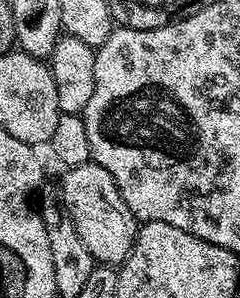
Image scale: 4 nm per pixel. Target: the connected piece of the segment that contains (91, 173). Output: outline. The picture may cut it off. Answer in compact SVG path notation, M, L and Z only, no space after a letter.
M93 160L64 169L62 173L58 197L75 225L77 236L81 236L82 243L89 248L96 263L121 264L135 246L137 219L133 212L129 212L129 204L125 204L113 176Z

